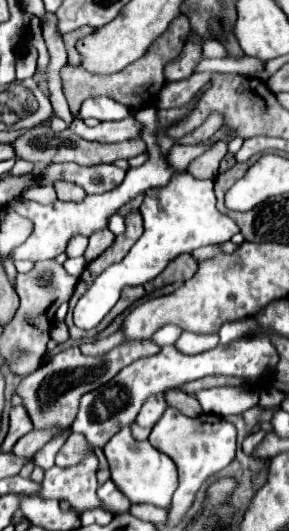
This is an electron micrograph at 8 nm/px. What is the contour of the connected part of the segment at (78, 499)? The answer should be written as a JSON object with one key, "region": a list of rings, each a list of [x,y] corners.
{"region":[[[90,452],[78,466],[52,466],[46,470],[42,480],[40,496],[52,500],[68,500],[76,512],[98,508],[100,500],[96,496],[96,468],[98,460],[94,452]]]}

